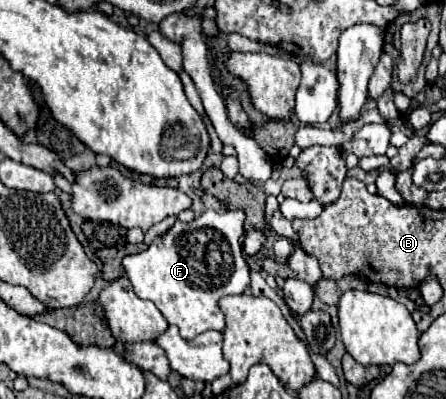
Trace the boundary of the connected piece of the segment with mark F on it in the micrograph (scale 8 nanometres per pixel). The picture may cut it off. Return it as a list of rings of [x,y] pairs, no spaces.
[[[205,211],[201,217],[191,223],[175,221],[175,225],[163,235],[157,237],[151,247],[137,255],[127,255],[123,259],[125,273],[141,299],[149,299],[165,315],[169,325],[177,325],[183,339],[195,339],[199,333],[215,329],[225,329],[225,319],[219,309],[219,299],[225,295],[241,295],[249,287],[249,265],[243,257],[243,211]]]

